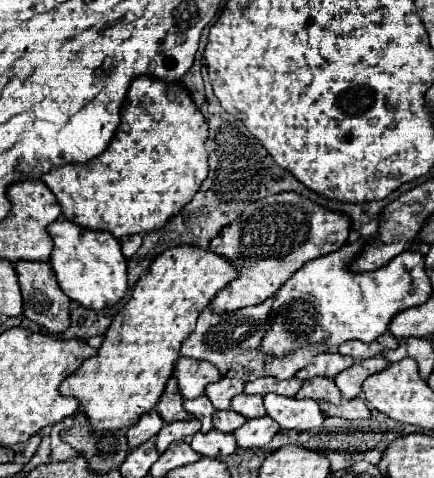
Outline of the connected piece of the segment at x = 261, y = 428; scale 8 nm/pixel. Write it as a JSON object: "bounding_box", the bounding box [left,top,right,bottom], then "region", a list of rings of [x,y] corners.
{"bounding_box":[233,415,279,447],"region":[[[265,415],[259,419],[247,421],[233,435],[235,435],[239,447],[263,447],[273,439],[273,435],[277,431],[279,431],[279,425],[269,415]]]}

